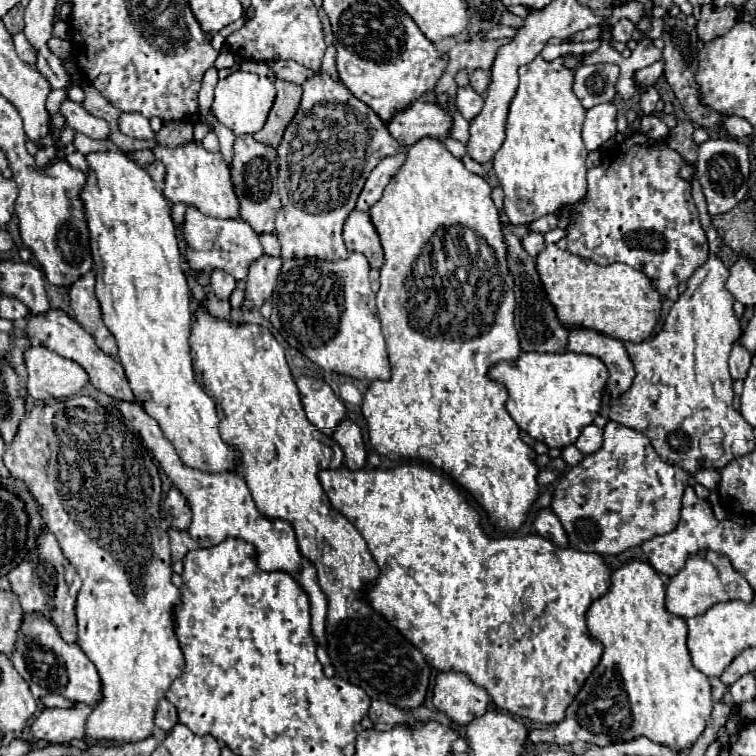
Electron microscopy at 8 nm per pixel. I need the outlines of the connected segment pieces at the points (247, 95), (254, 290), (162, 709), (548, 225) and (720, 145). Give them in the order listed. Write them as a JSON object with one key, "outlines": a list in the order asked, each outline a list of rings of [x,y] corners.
{"outlines":[[[[237,70],[231,76],[219,80],[219,84],[215,86],[215,100],[213,100],[211,110],[215,112],[215,118],[223,126],[227,126],[235,136],[255,134],[263,128],[267,114],[273,106],[273,100],[275,100],[275,86],[269,78]]],[[[263,254],[259,260],[255,260],[247,274],[247,298],[243,302],[243,308],[259,308],[273,292],[277,284],[277,276],[281,272],[281,258]]],[[[163,698],[163,700],[159,702],[157,712],[155,712],[155,726],[161,728],[161,730],[165,730],[165,732],[169,732],[177,722],[179,722],[179,718],[177,718],[177,708],[175,708],[167,698]]],[[[545,214],[545,216],[541,216],[541,218],[527,224],[529,232],[539,232],[539,234],[545,234],[553,228],[557,228],[557,216],[555,214]]],[[[709,138],[703,144],[699,144],[699,158],[697,158],[697,180],[701,182],[709,214],[723,214],[737,206],[749,190],[749,148],[735,140],[735,138]]]]}

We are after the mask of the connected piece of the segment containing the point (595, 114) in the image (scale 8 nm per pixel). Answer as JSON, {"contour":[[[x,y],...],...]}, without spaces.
{"contour":[[[611,102],[587,110],[587,118],[583,124],[583,142],[589,152],[597,150],[617,132],[615,120],[617,120],[617,108]]]}

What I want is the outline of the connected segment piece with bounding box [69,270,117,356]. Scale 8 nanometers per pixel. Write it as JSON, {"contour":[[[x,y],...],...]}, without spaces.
{"contour":[[[89,270],[85,276],[81,276],[77,282],[69,288],[69,300],[71,310],[75,314],[75,320],[95,338],[97,346],[109,354],[117,356],[117,344],[113,334],[105,328],[101,318],[101,308],[95,298],[95,272]]]}

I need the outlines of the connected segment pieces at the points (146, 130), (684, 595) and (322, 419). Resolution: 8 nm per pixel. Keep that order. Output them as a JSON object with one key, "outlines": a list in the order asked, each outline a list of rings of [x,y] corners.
{"outlines":[[[[121,112],[117,126],[123,134],[131,138],[141,138],[141,140],[153,140],[155,132],[149,126],[149,120],[141,116],[139,112]]],[[[703,552],[703,554],[691,556],[685,568],[679,570],[679,574],[675,574],[667,586],[667,610],[681,618],[705,614],[711,606],[727,600],[751,602],[753,590],[747,584],[747,580],[733,570],[729,558],[719,552]]],[[[299,376],[297,388],[309,422],[313,422],[323,434],[331,436],[333,428],[345,416],[345,404],[335,396],[331,386],[323,380]]]]}

